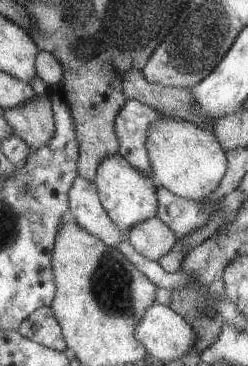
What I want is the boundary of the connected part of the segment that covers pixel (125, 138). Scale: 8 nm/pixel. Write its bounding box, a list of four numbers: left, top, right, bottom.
[114,99,159,174]

